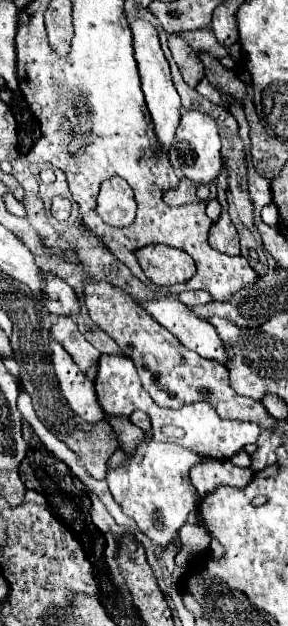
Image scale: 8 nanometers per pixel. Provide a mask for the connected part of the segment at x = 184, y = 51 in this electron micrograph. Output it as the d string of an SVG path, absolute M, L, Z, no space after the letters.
M170 35L168 37L168 47L172 51L174 61L178 63L178 69L182 73L184 81L190 87L196 87L198 81L204 77L204 67L202 67L202 61L198 59L198 55L178 35Z

